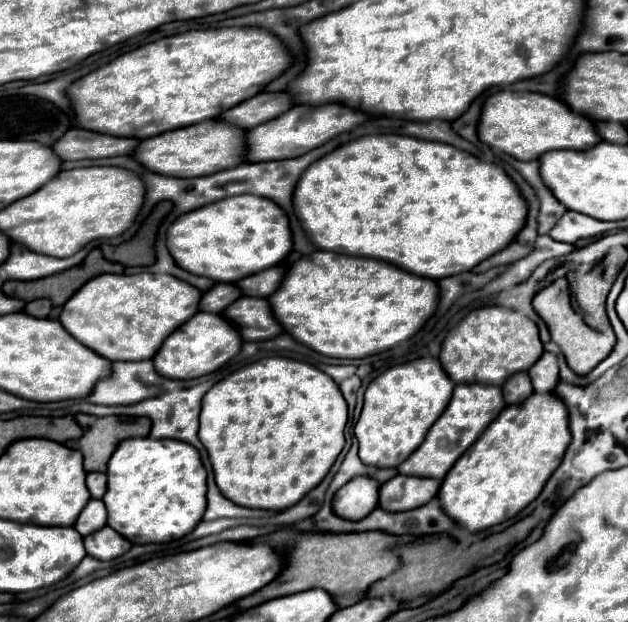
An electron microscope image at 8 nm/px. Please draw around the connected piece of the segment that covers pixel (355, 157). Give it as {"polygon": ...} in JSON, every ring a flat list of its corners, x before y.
{"polygon":[[399,134,361,136,345,146,339,146,331,154,325,154,321,160,313,162,307,168,307,174,303,174,299,178,295,196,293,196,293,204,295,204,297,218,301,220,309,240,313,244,317,244,321,250,331,250,331,252,339,252,339,254,347,254,347,256,365,256,365,258,385,260,411,274,419,274,423,278,433,278,433,280,441,280,447,276,455,276,455,274,473,270,483,260,487,260,493,254,497,254,499,250,507,248,517,238,517,234,525,228,525,222,527,222,527,200,523,198,517,184,507,176,507,172,501,166,475,158,473,154,469,154,457,146,451,146,451,144,429,142,429,140,419,140,413,136,399,136]]}

